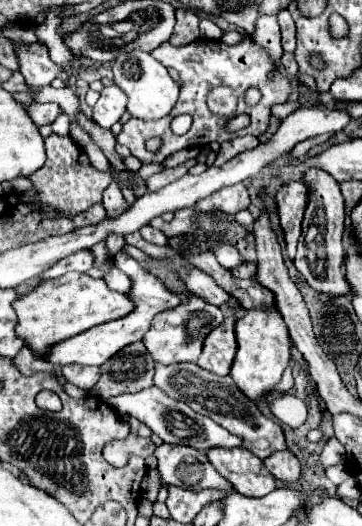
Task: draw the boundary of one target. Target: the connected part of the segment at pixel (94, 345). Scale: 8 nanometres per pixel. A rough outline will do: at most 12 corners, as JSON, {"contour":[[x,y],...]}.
{"contour":[[116,256],[134,310],[50,350],[48,362],[100,366],[178,306],[164,280]]}

